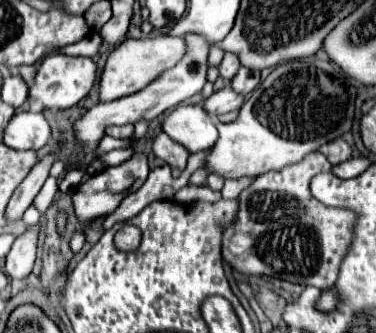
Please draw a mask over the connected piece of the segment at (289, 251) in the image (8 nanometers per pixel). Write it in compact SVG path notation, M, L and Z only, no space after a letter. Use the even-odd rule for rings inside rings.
M308 153L302 161L280 171L268 171L254 179L238 197L238 219L224 233L224 247L236 231L246 231L254 247L242 257L242 271L248 275L268 275L284 281L314 285L328 291L338 277L340 263L350 249L356 225L356 213L318 203L310 193L310 175L330 171L332 165L320 153Z

